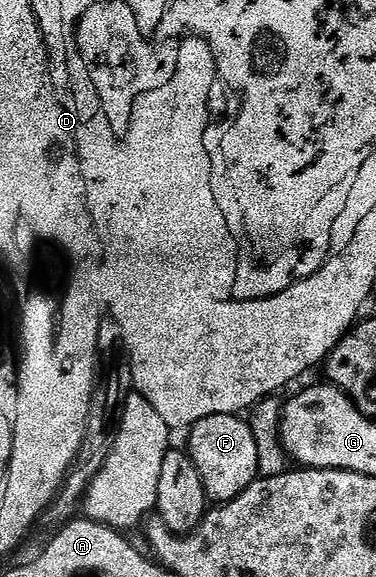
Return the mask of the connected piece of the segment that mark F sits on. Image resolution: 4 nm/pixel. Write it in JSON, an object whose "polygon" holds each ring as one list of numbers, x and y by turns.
{"polygon":[[235,414,207,416,207,420,199,420,191,427,187,437,187,453,202,477,210,503,224,504,235,500,252,482,257,481,259,451,250,423,244,417]]}

